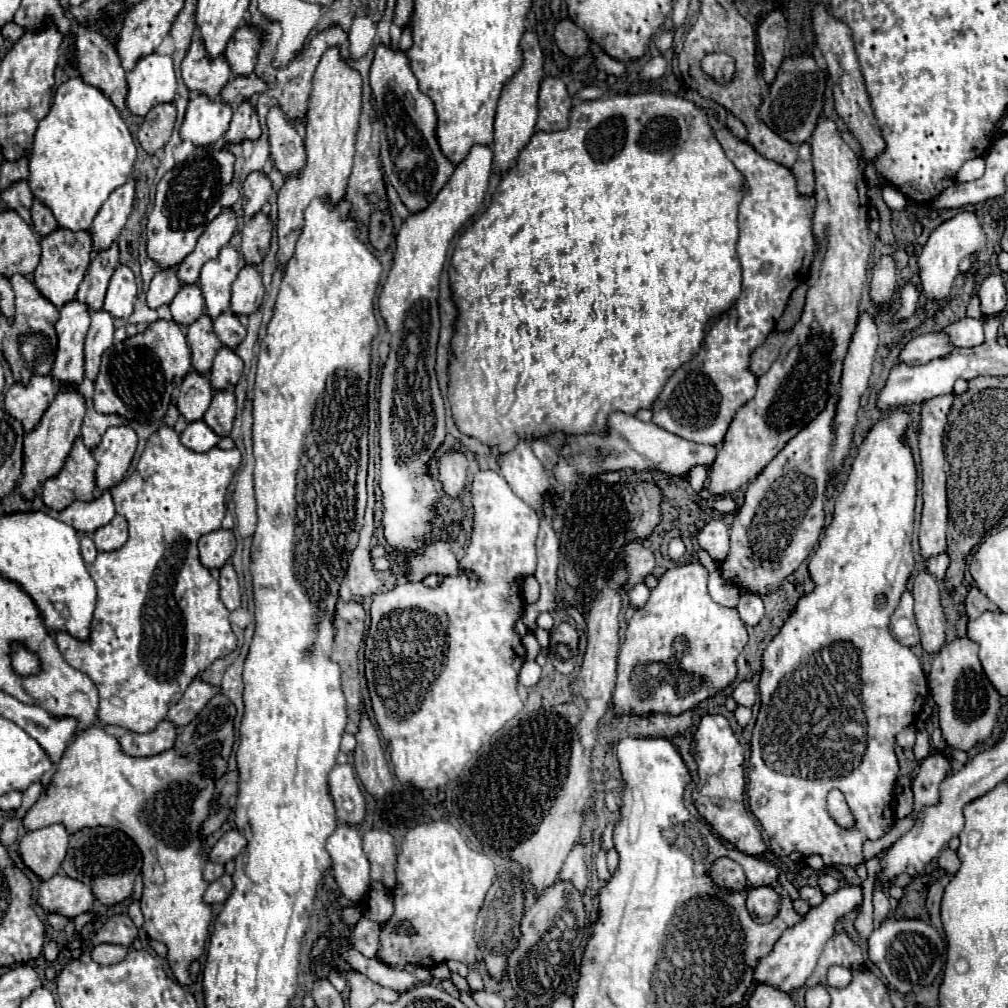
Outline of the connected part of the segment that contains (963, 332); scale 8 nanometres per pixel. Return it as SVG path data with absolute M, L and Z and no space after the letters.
M963 318L963 320L957 320L953 324L947 324L943 328L943 332L949 336L949 342L955 344L955 346L965 346L965 348L971 348L971 346L977 346L985 340L983 336L983 326L981 326L980 320L975 318Z

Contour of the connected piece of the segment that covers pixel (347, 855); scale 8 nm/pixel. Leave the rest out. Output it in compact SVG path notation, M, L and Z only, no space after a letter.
M339 824L327 840L327 852L333 858L333 878L341 894L359 904L369 890L369 860L361 848L361 836L353 826Z

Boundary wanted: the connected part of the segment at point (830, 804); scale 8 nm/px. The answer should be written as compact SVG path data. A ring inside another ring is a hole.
M831 790L831 792L829 792L829 796L827 796L827 810L829 810L831 818L833 818L839 826L843 826L843 828L847 828L847 830L855 828L851 810L849 810L849 806L847 806L847 802L845 802L845 796L841 796L841 792L837 792L837 790Z

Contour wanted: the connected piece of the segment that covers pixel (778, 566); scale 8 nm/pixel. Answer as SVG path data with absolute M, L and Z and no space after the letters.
M833 394L825 408L797 434L793 436L785 448L763 468L763 472L757 476L757 480L749 486L745 494L745 504L735 514L733 526L731 526L731 552L725 558L725 562L719 566L721 574L729 578L735 584L745 584L745 588L753 588L757 594L773 592L781 586L785 576L795 572L799 564L809 556L813 546L819 542L819 534L823 530L825 520L825 488L827 488L827 470L831 462L831 444L835 440L833 420L835 420L835 408L837 408L839 396Z

